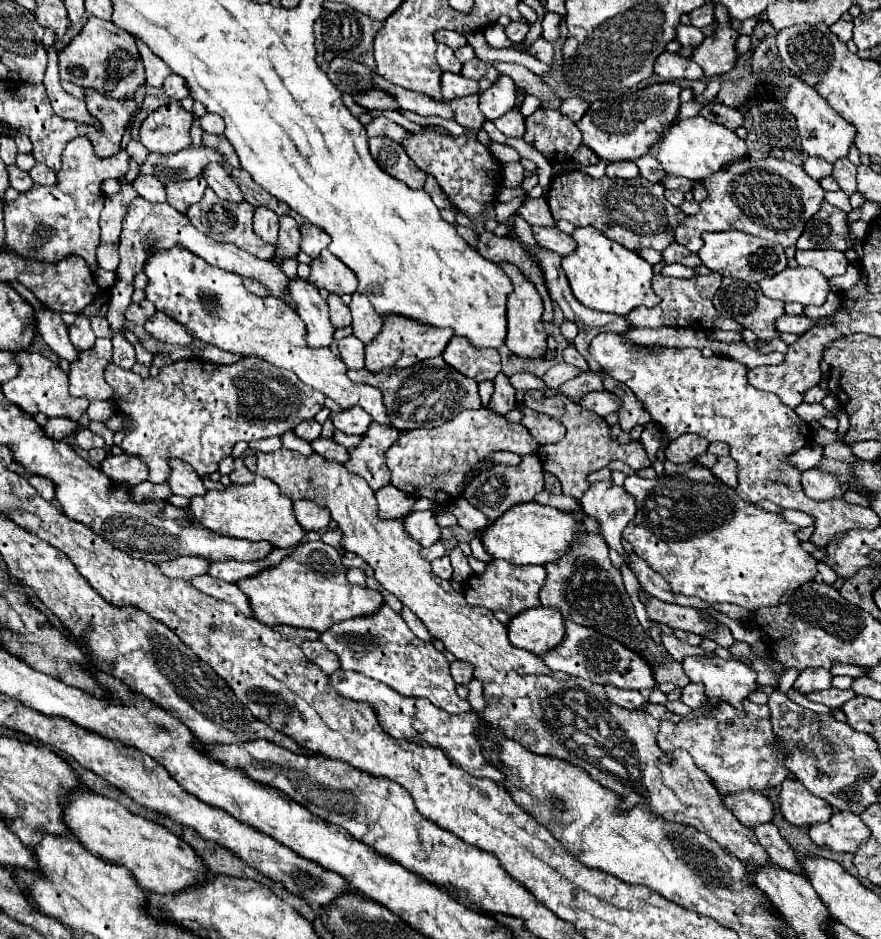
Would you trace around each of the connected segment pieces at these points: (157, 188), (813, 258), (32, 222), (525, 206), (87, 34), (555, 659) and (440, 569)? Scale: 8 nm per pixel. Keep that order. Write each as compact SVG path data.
M137 176L133 180L133 188L141 198L145 198L149 202L163 202L165 200L165 186L155 176Z
M797 250L795 260L799 266L811 266L819 270L825 278L845 274L849 262L839 250Z
M87 136L71 140L63 154L63 166L57 172L57 184L33 184L27 192L21 192L17 200L5 204L7 252L19 256L21 260L43 260L49 264L65 260L69 256L81 256L87 260L89 270L95 272L95 248L99 244L99 212L105 200L101 184L107 178L119 178L127 174L129 156L125 150L121 150L111 156L111 160L99 160Z
M541 196L537 200L529 198L525 200L519 208L517 208L517 214L527 220L531 226L553 226L553 216L549 212L549 204L547 200Z
M91 16L85 22L81 32L63 50L59 50L57 56L59 56L61 80L73 82L83 88L93 88L99 94L117 100L133 96L135 88L145 84L145 70L137 50L137 40L131 34L117 28L113 22L105 22L95 16Z
M565 620L565 628L567 632L563 644L539 656L553 672L565 672L569 676L585 678L595 684L611 684L627 690L643 690L655 686L655 680L651 680L651 668L647 668L647 664L643 664L643 658L637 652L631 652L631 648L623 648L623 644L619 644L617 640L607 640L607 636L595 632L593 628L583 628L569 620Z
M445 554L443 558L433 560L433 562L431 562L431 568L433 568L433 572L435 572L439 578L443 578L443 580L451 580L451 572L453 572L453 568L451 568L451 564L449 564L449 556L447 556L447 554Z

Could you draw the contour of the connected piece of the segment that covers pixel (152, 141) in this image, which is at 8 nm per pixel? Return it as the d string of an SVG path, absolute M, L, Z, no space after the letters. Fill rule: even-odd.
M171 102L141 122L139 136L149 152L175 154L191 146L191 122L193 114L183 110L179 102Z

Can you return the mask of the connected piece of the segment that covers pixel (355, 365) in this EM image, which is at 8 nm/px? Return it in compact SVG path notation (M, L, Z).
M345 336L343 340L337 342L339 348L339 356L343 356L343 362L347 364L347 368L351 370L361 370L363 368L363 358L365 358L365 344L351 336Z

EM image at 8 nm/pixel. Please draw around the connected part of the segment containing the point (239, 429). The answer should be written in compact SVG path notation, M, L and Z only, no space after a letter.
M245 356L235 364L213 364L203 358L179 360L159 370L155 378L141 378L131 370L109 364L105 380L115 388L115 408L127 418L127 434L121 448L141 458L149 468L149 482L163 484L169 476L167 458L175 456L191 464L199 476L217 470L221 458L231 454L235 442L283 436L301 420L313 418L325 396L299 382L293 372L275 368L257 356Z

